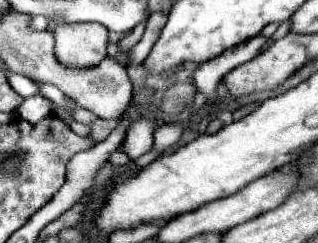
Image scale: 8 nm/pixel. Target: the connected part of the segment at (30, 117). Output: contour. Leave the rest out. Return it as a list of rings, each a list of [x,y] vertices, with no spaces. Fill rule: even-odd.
[[[40,95],[30,96],[22,102],[22,106],[16,110],[16,114],[18,114],[18,118],[22,118],[26,122],[36,124],[38,120],[42,120],[44,116],[50,114],[50,104],[46,98],[42,98]]]

